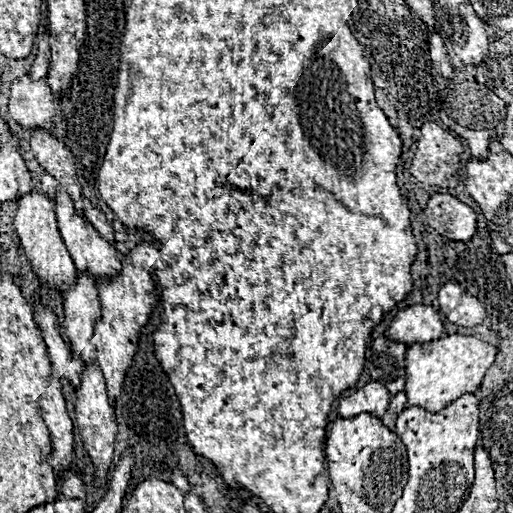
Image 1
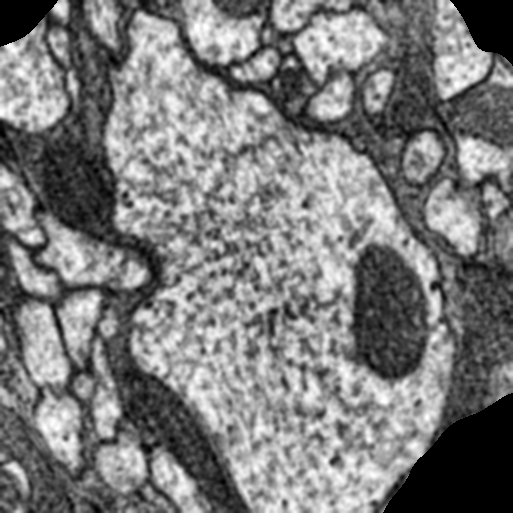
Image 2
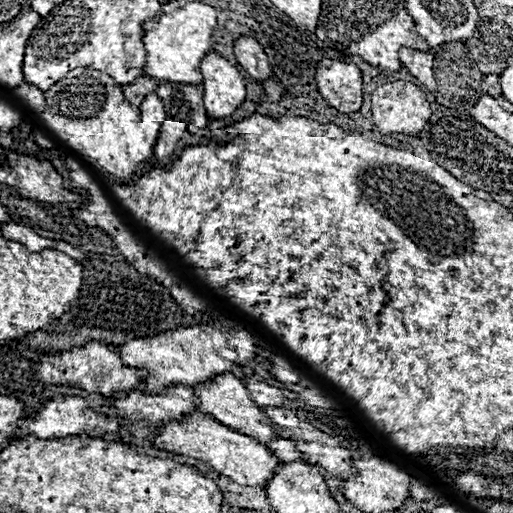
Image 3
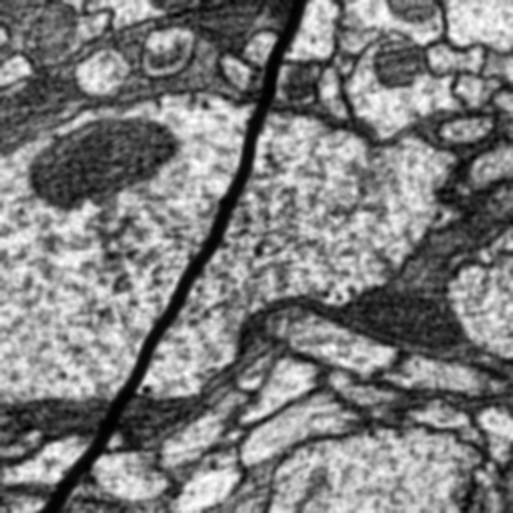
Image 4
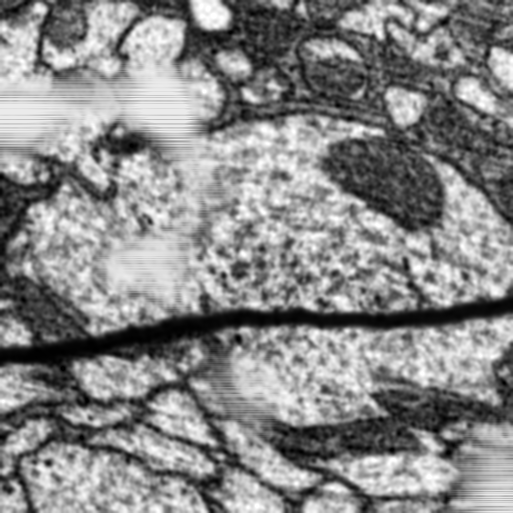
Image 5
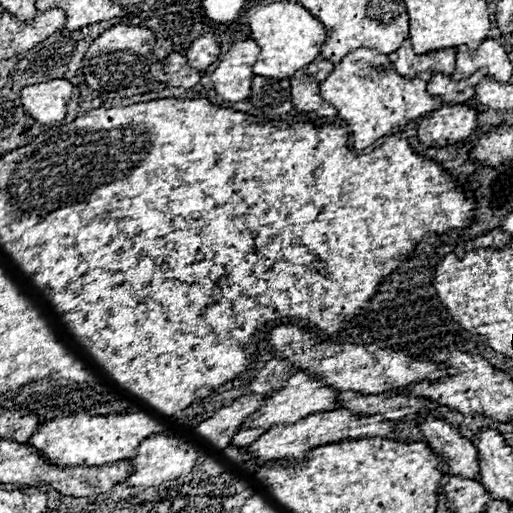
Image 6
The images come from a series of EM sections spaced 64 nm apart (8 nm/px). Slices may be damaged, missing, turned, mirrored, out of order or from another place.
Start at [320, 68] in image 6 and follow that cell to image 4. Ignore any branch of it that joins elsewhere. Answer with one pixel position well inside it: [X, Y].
[344, 64]

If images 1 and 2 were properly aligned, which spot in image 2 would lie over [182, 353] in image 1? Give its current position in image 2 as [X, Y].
[146, 213]

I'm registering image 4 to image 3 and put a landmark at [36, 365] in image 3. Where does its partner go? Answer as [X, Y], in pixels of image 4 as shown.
[468, 376]

